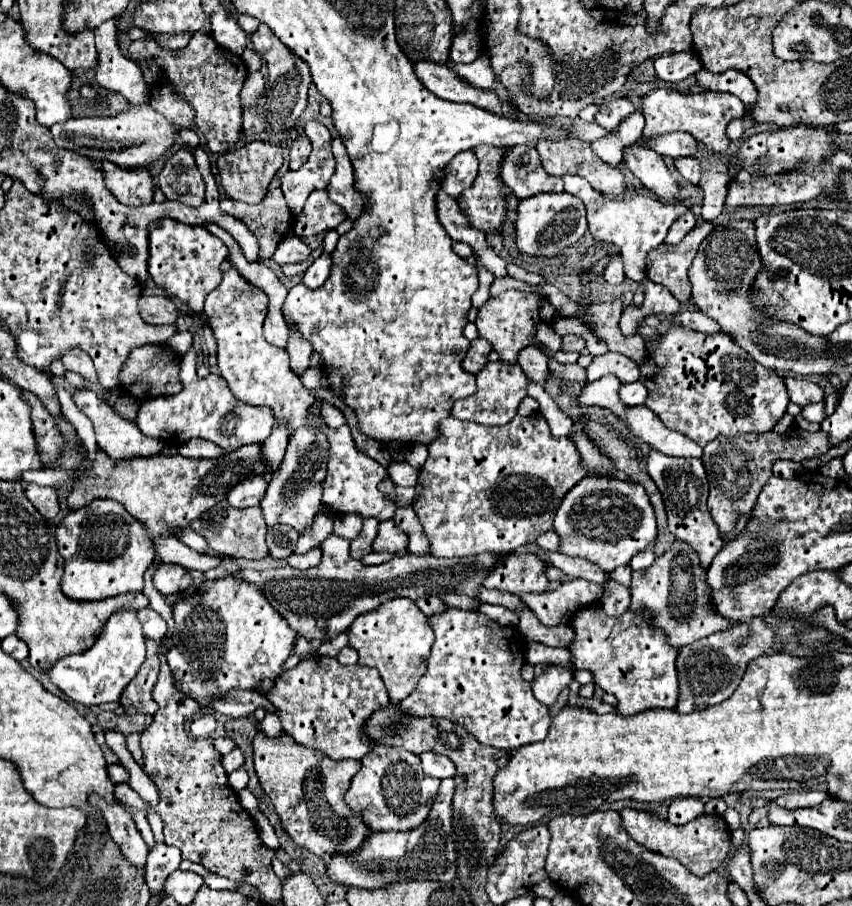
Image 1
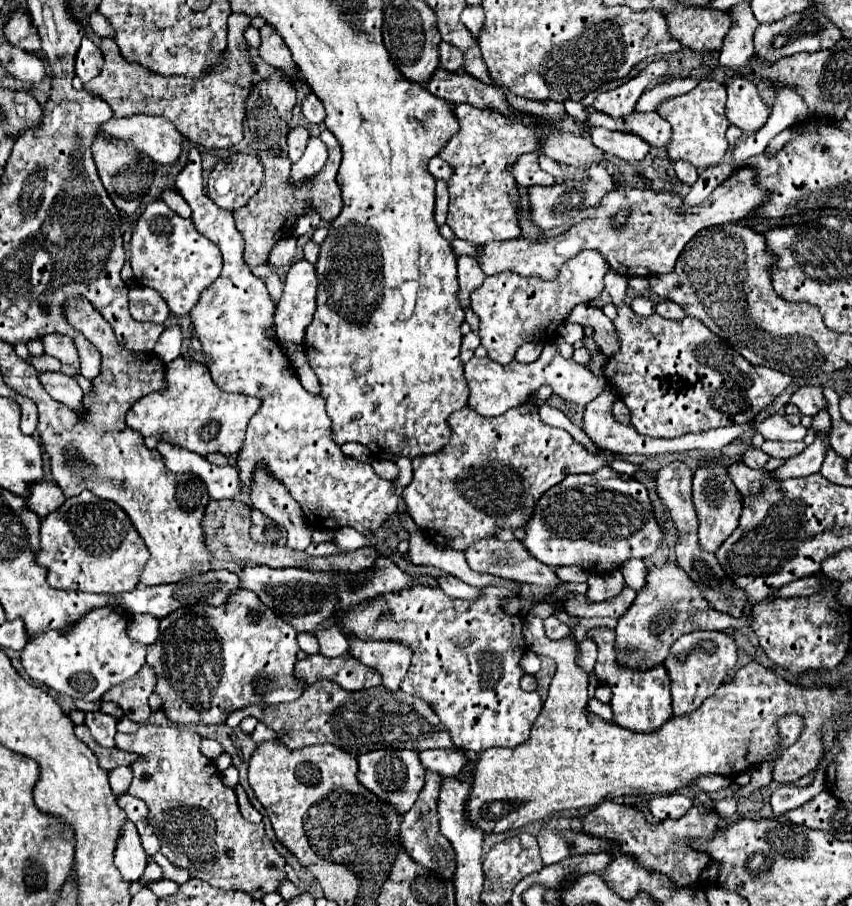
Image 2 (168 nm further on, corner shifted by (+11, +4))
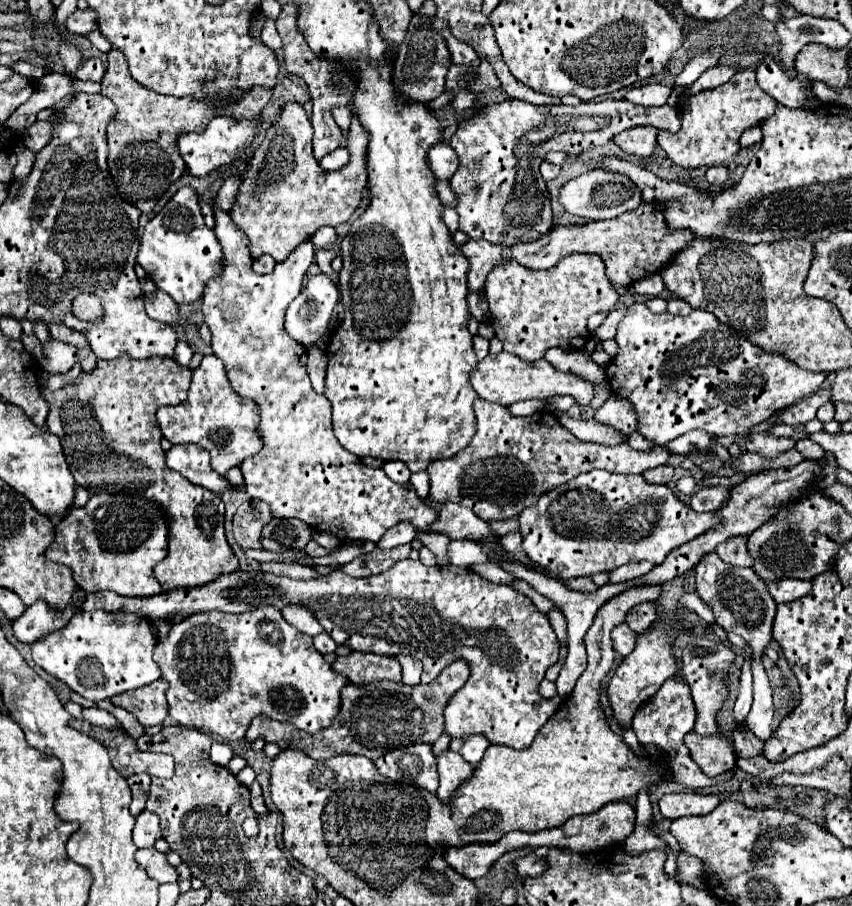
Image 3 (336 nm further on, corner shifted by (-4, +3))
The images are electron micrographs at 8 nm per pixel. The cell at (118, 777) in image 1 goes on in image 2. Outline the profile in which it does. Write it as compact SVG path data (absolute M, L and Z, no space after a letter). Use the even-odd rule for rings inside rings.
M119 766L117 770L109 772L109 782L111 782L115 796L123 796L127 792L127 788L131 786L131 780L133 780L133 772L127 766Z

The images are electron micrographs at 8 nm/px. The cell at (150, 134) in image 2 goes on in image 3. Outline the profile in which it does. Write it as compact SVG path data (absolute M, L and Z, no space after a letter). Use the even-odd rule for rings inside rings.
M216 117L210 121L208 129L204 133L184 133L178 137L178 151L188 167L188 171L192 175L208 175L212 169L232 163L234 159L238 159L244 149L250 145L250 141L256 135L256 127L260 123L260 117L254 121L234 121L234 119L226 119L226 117Z

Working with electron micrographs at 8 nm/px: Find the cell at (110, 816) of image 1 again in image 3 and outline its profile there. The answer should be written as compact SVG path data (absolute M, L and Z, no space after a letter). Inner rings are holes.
M154 847L136 851L136 863L158 883L174 883L178 879L178 871L168 863L168 857Z

